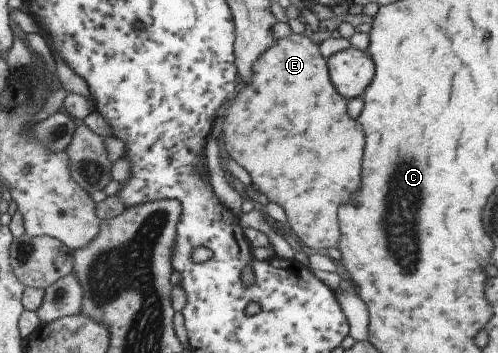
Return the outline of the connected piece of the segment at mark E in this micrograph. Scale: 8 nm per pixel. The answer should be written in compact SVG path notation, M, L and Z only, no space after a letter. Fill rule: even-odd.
M306 33L293 34L285 38L276 40L269 48L266 48L253 63L253 76L249 84L237 85L236 91L225 108L225 114L222 121L222 145L229 157L233 159L240 167L243 167L250 176L251 183L256 185L258 189L267 196L270 202L275 202L283 209L289 229L291 229L296 237L300 239L303 247L310 248L312 251L325 253L329 247L335 247L337 244L338 220L336 209L342 203L342 199L346 199L346 195L350 193L348 189L356 189L360 183L360 157L362 157L362 147L364 147L364 139L362 139L362 131L358 129L358 125L354 123L354 119L346 113L345 99L334 89L330 83L327 70L327 60L320 56L318 52L318 44L311 40Z

